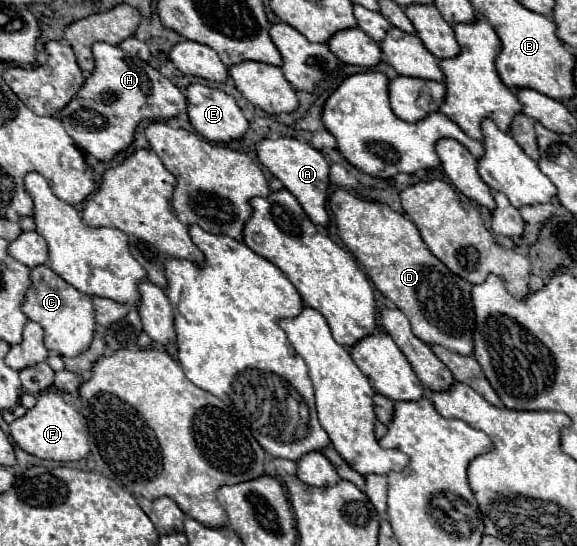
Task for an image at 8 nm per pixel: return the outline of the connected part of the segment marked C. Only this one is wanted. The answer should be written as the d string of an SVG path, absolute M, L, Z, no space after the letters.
M38 265L30 271L30 287L26 291L26 297L22 301L22 311L26 313L26 317L30 321L36 321L42 329L44 329L44 345L50 349L50 351L56 351L58 355L62 357L76 357L80 355L82 351L88 349L90 341L92 341L92 335L94 335L94 307L92 307L92 301L88 295L82 295L78 289L74 289L70 283L66 283L60 275L56 275L48 265Z

